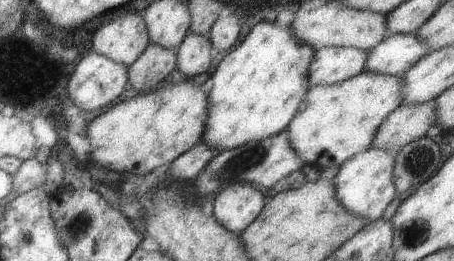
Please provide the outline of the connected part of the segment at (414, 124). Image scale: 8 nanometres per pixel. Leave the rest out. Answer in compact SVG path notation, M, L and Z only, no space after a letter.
M435 99L423 104L400 105L379 125L372 148L387 150L392 154L415 139L435 131Z

